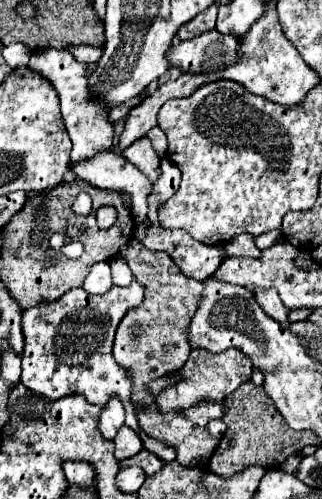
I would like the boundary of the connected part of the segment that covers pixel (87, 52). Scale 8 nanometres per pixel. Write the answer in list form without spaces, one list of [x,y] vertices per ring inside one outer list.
[[[84,44],[84,46],[74,46],[74,48],[70,48],[70,54],[72,54],[78,62],[82,62],[82,64],[92,64],[92,62],[96,62],[96,60],[102,56],[102,48],[92,48],[92,46]]]

